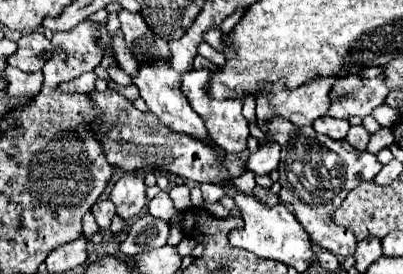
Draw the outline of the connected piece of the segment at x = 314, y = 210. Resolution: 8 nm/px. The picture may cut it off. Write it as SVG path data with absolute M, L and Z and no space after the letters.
M270 119L270 123L266 123L268 131L262 131L258 127L258 121L250 123L250 135L258 139L258 143L278 143L282 147L282 159L278 165L280 171L280 201L286 203L288 207L292 207L294 217L302 223L304 231L310 235L310 241L316 243L322 249L332 251L334 255L340 257L348 257L354 253L356 249L356 239L348 229L338 227L332 223L332 213L340 207L342 199L354 189L358 187L362 181L372 181L376 177L376 173L380 171L380 163L376 161L376 155L370 155L368 151L358 151L354 147L350 147L346 141L334 141L326 135L318 135L312 127L294 127L294 123L290 123L288 119Z

